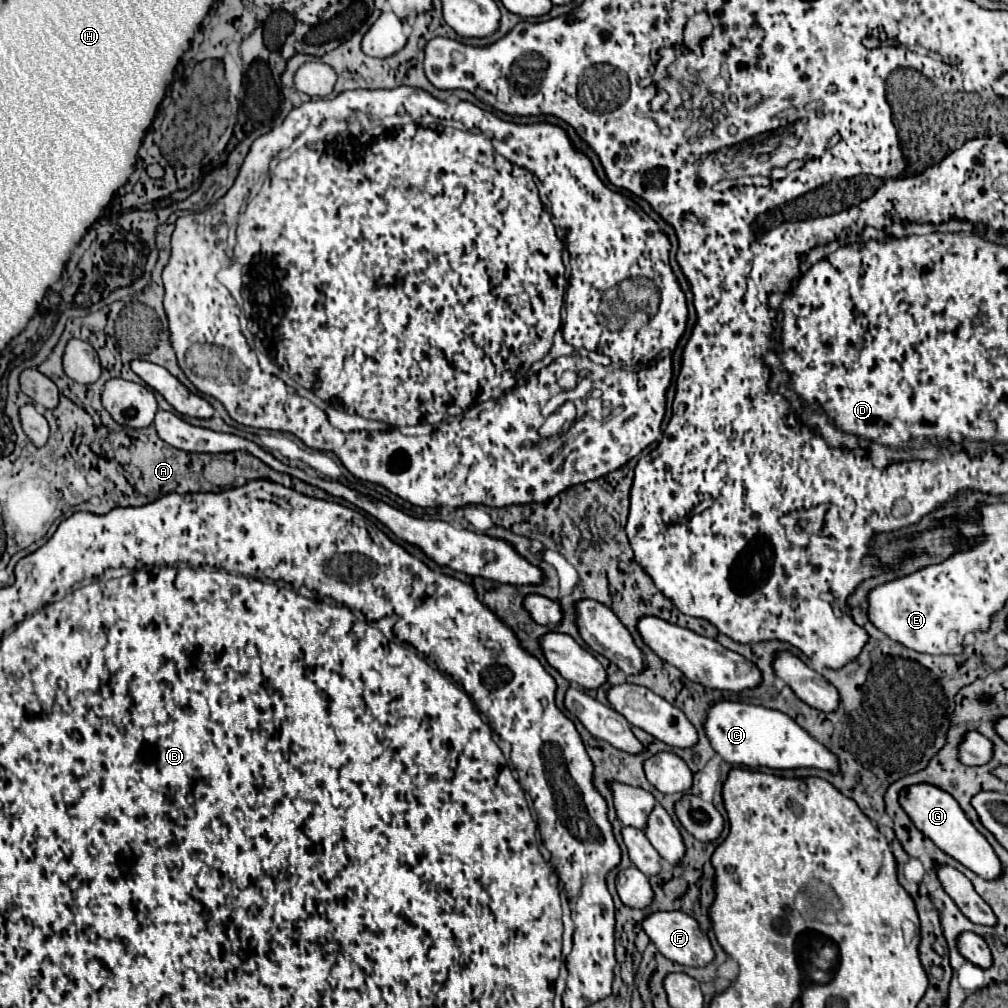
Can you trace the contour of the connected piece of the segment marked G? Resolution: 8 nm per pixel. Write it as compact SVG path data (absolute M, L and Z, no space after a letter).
M920 783L920 785L908 787L906 791L900 793L900 805L908 813L908 817L914 821L914 825L928 839L932 839L946 855L954 857L956 861L960 861L964 867L968 867L970 871L974 871L976 875L980 875L986 881L994 881L994 879L1002 877L1002 873L1004 873L1002 861L994 853L988 839L972 825L972 821L966 817L966 813L958 805L958 801L950 793L946 793L934 785Z

